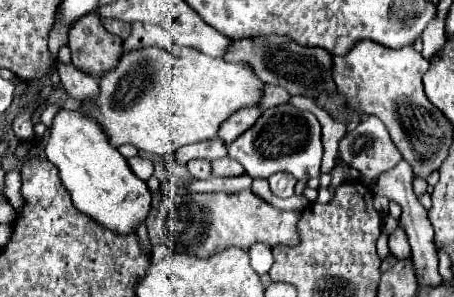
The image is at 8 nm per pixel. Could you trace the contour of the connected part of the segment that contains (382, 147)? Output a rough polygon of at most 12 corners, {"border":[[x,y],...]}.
{"border":[[368,116],[340,140],[340,158],[370,186],[402,154]]}

